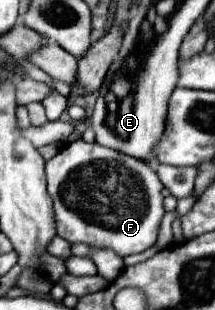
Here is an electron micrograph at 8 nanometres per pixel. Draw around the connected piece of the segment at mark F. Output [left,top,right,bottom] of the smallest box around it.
[45,139,165,257]

